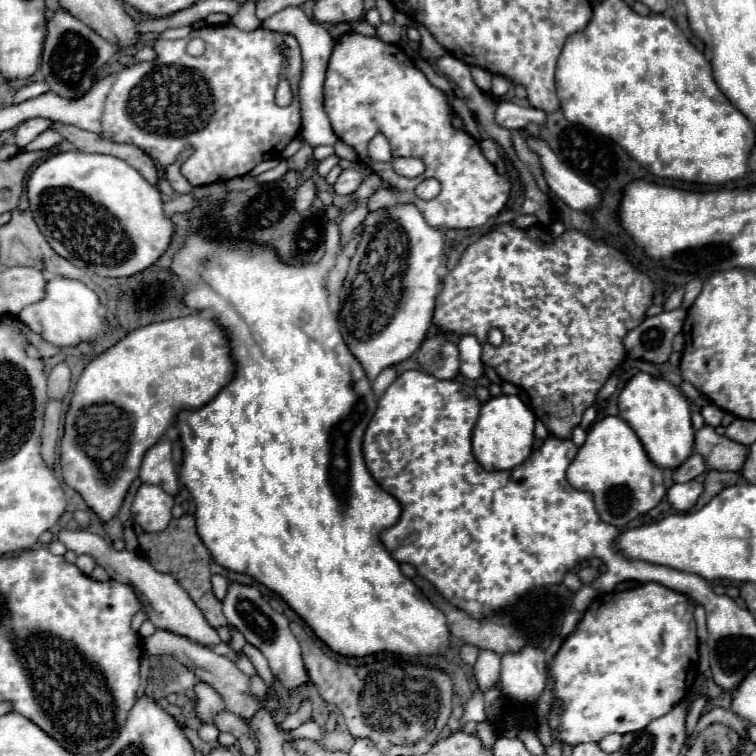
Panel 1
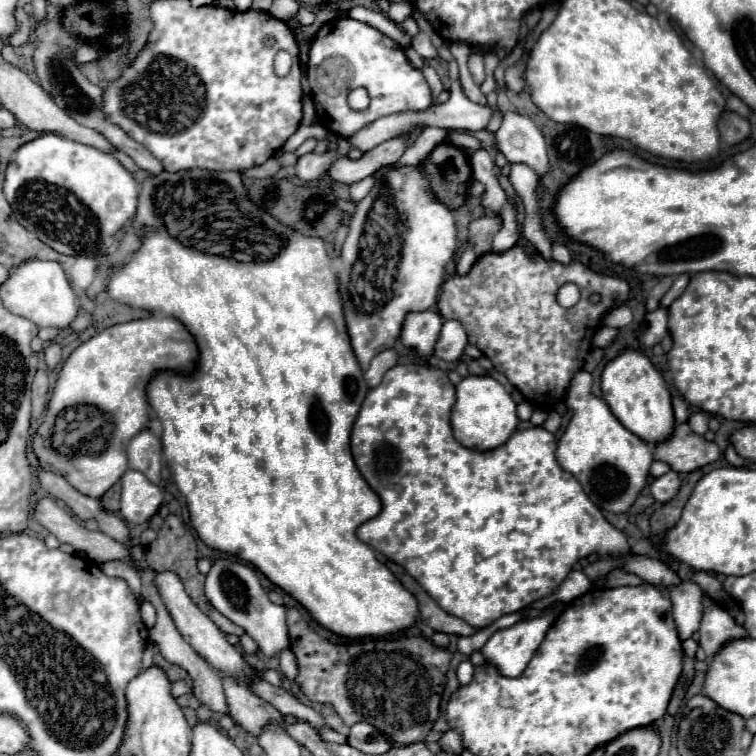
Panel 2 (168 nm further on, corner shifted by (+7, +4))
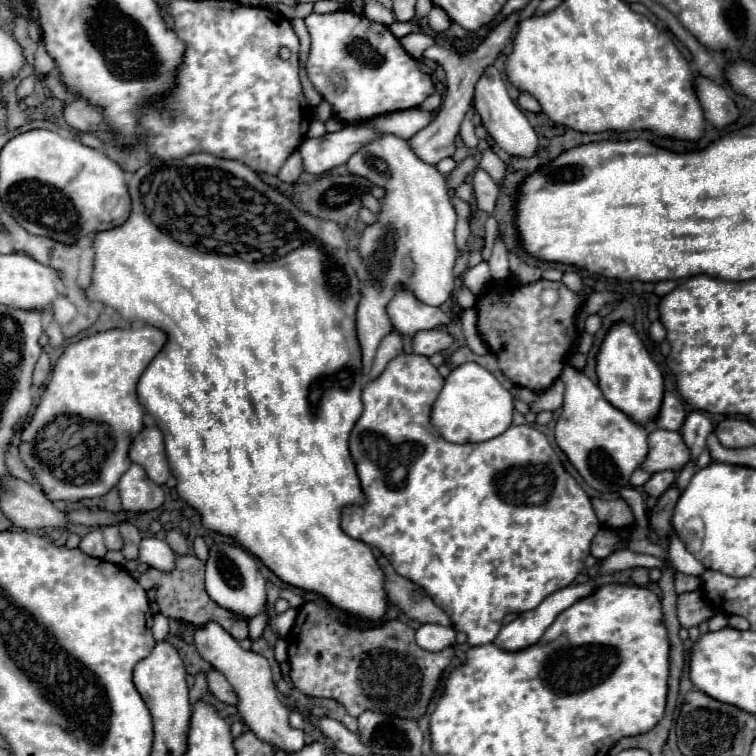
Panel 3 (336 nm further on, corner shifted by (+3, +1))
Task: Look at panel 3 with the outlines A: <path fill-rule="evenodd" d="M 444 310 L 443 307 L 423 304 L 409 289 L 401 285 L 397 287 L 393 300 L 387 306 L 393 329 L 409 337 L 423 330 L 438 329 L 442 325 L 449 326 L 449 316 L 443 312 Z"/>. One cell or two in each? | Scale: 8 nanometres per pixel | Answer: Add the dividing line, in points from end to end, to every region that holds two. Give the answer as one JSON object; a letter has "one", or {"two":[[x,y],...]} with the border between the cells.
{"A":"one"}

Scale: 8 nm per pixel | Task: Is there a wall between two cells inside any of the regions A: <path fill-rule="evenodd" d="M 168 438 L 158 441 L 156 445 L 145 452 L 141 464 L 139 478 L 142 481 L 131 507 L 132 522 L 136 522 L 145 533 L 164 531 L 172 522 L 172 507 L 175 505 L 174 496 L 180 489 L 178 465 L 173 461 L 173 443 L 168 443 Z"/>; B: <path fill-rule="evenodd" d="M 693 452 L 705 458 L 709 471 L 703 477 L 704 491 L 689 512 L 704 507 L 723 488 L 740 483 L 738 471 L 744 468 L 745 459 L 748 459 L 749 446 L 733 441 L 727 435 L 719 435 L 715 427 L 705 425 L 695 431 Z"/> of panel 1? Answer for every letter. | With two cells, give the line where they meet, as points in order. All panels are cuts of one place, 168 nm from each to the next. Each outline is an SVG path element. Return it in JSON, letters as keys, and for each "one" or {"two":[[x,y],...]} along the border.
{"A":{"two":[[142,484],[151,483],[161,486],[173,496]]},"B":{"two":[[709,470],[723,471],[737,472]]}}

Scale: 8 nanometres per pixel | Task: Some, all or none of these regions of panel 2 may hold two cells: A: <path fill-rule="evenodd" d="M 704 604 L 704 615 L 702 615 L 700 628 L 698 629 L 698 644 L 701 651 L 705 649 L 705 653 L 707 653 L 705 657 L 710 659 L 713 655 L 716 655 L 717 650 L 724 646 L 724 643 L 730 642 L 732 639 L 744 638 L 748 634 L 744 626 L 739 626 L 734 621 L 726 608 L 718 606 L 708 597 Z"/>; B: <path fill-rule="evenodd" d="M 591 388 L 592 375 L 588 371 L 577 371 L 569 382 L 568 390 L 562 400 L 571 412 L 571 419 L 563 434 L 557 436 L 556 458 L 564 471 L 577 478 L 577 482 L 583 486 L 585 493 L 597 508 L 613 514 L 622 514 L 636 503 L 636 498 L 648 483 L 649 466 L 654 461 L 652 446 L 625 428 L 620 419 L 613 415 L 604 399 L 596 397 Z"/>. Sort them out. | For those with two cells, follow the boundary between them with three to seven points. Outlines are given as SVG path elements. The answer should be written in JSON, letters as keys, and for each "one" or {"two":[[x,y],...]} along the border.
{"A":"one","B":"one"}

